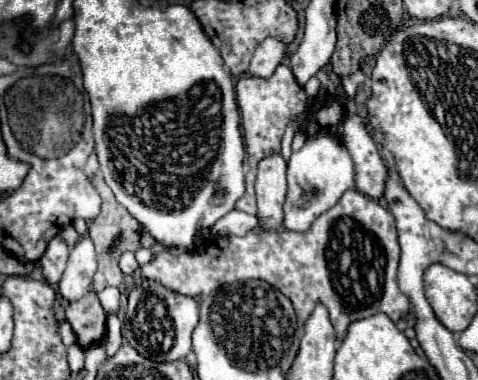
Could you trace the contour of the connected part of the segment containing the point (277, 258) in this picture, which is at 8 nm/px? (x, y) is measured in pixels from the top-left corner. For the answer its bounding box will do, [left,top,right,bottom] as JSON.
[140,189,410,339]

